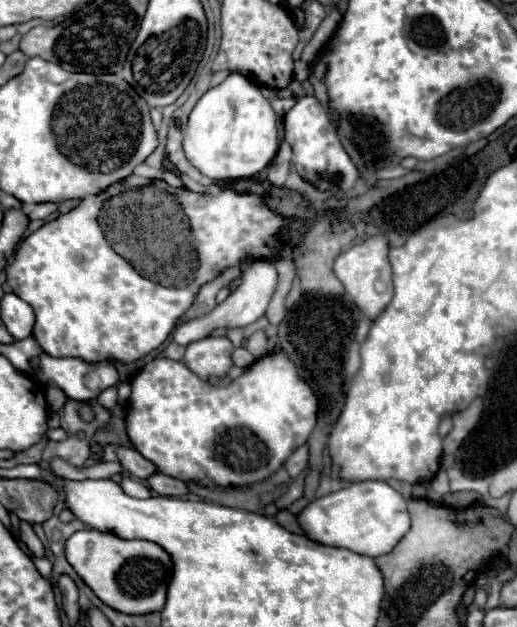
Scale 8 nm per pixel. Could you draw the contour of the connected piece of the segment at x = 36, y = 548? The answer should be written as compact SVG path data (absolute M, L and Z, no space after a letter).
M19 522L19 536L21 536L21 540L31 548L31 552L35 554L35 556L43 556L45 552L43 552L43 544L41 544L41 540L37 538L37 534L33 532L33 528L27 524L27 522Z

